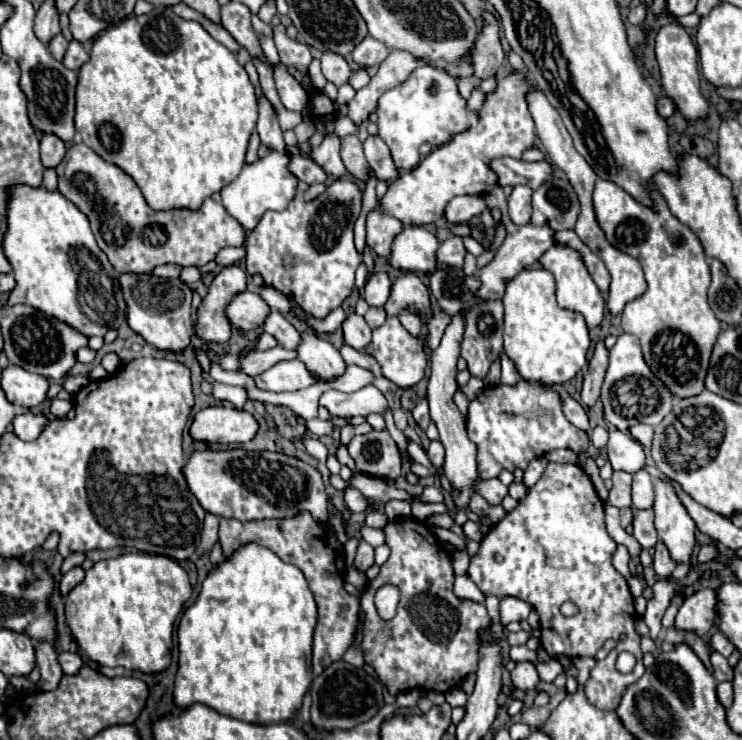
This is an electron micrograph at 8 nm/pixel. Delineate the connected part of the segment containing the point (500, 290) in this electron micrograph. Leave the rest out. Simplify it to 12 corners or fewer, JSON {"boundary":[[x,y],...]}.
{"boundary":[[497,186],[485,194],[508,230],[494,260],[478,272],[476,298],[502,300],[508,282],[550,246],[546,226],[512,224],[507,197]]}

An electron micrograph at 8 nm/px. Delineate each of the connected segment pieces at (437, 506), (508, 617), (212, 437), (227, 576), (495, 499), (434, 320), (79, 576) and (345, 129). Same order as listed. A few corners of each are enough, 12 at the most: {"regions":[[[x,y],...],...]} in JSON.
{"regions":[[[414,500],[411,516],[420,522],[432,514],[450,513],[443,502],[424,504]],[[520,598],[500,600],[500,622],[526,620],[532,606]],[[236,408],[196,414],[194,440],[250,442],[258,420]],[[264,546],[180,620],[174,704],[290,720],[312,684],[314,596]],[[498,478],[482,480],[480,494],[490,504],[500,504],[508,494]],[[432,312],[428,320],[428,348],[440,344],[450,316]],[[80,566],[62,576],[60,592],[66,596],[84,580]],[[348,116],[337,119],[335,134],[342,138],[359,133]]]}

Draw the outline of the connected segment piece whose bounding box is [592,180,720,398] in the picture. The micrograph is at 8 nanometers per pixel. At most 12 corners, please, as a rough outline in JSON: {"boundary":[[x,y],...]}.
{"boundary":[[610,180],[592,202],[648,290],[622,330],[672,396],[704,390],[720,322],[698,236]]}

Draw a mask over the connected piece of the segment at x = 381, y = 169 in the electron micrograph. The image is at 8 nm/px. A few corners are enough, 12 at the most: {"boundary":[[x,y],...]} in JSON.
{"boundary":[[368,136],[364,154],[378,180],[398,178],[390,150],[380,136]]}

